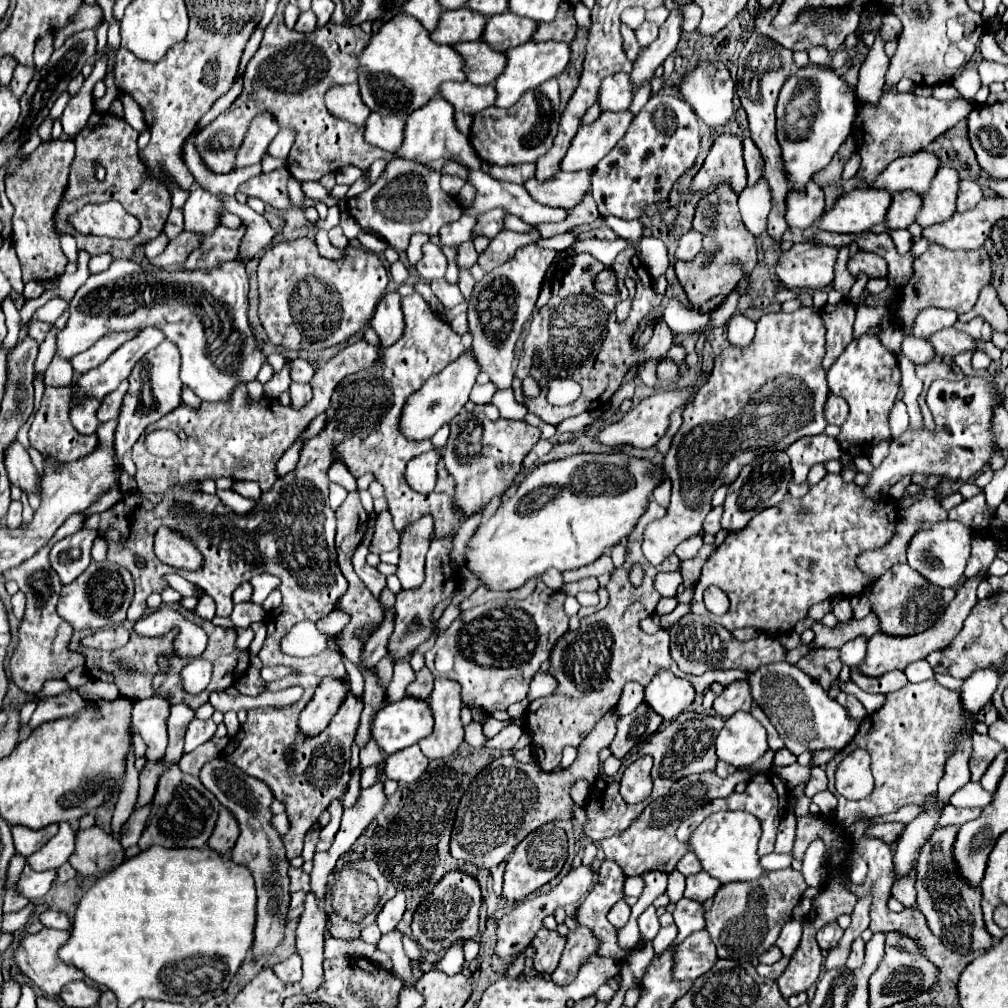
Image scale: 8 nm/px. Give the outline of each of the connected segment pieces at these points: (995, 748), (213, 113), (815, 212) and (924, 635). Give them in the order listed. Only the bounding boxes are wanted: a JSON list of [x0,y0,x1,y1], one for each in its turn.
[[970,732,1004,780],[198,78,242,128],[786,182,824,228],[858,578,980,678]]

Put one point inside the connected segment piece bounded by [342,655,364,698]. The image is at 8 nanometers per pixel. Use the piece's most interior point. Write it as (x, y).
(356, 681)

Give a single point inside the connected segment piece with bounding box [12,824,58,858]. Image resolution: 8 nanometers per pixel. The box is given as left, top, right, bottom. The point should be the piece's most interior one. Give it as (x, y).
(27, 841)

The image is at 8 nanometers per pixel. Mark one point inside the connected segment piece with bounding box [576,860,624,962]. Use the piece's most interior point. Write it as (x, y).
(609, 889)

